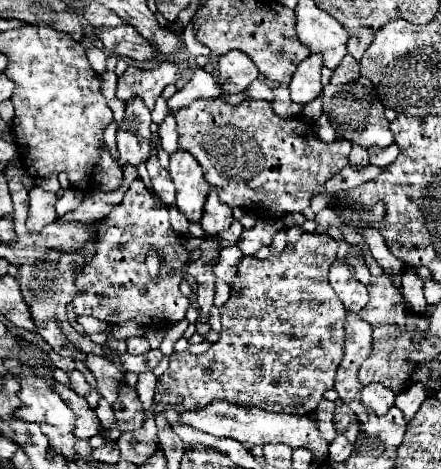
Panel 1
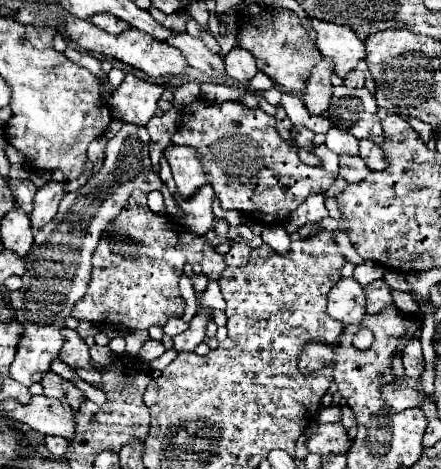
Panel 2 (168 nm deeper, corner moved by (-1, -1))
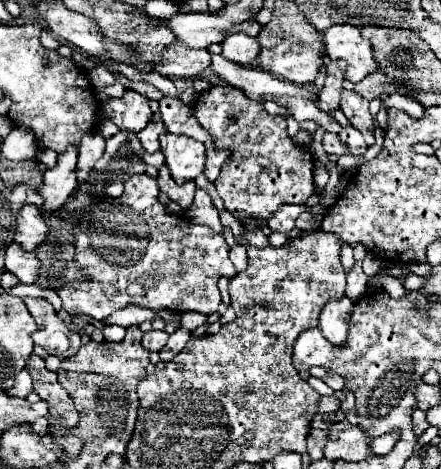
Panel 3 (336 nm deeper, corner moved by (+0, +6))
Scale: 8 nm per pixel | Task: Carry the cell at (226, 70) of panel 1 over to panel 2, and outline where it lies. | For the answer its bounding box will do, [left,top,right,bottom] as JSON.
[225,46,255,84]

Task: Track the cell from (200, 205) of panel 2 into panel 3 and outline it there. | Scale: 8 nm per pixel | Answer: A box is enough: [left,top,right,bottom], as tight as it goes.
[158,165,196,209]

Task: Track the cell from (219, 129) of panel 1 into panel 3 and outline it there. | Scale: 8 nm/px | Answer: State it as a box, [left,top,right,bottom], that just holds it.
[194,85,314,221]

